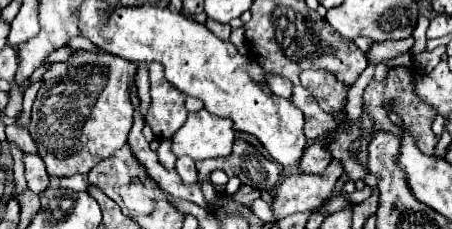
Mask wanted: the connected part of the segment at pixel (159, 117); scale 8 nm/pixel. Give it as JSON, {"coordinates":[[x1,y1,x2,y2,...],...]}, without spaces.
{"coordinates":[[162,63,150,65,150,95,152,101,146,111,146,125,152,127,158,139,168,139,186,121,188,111,184,107,186,95,164,79]]}

